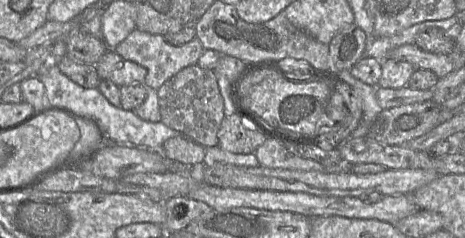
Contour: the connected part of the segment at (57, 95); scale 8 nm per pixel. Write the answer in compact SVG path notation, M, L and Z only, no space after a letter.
M47 65L46 70L38 75L46 91L46 108L64 109L74 117L93 120L103 133L107 142L128 145L151 150L161 150L168 139L181 133L161 122L157 90L147 88L144 102L134 111L113 106L98 88L84 88L63 74L54 65Z

